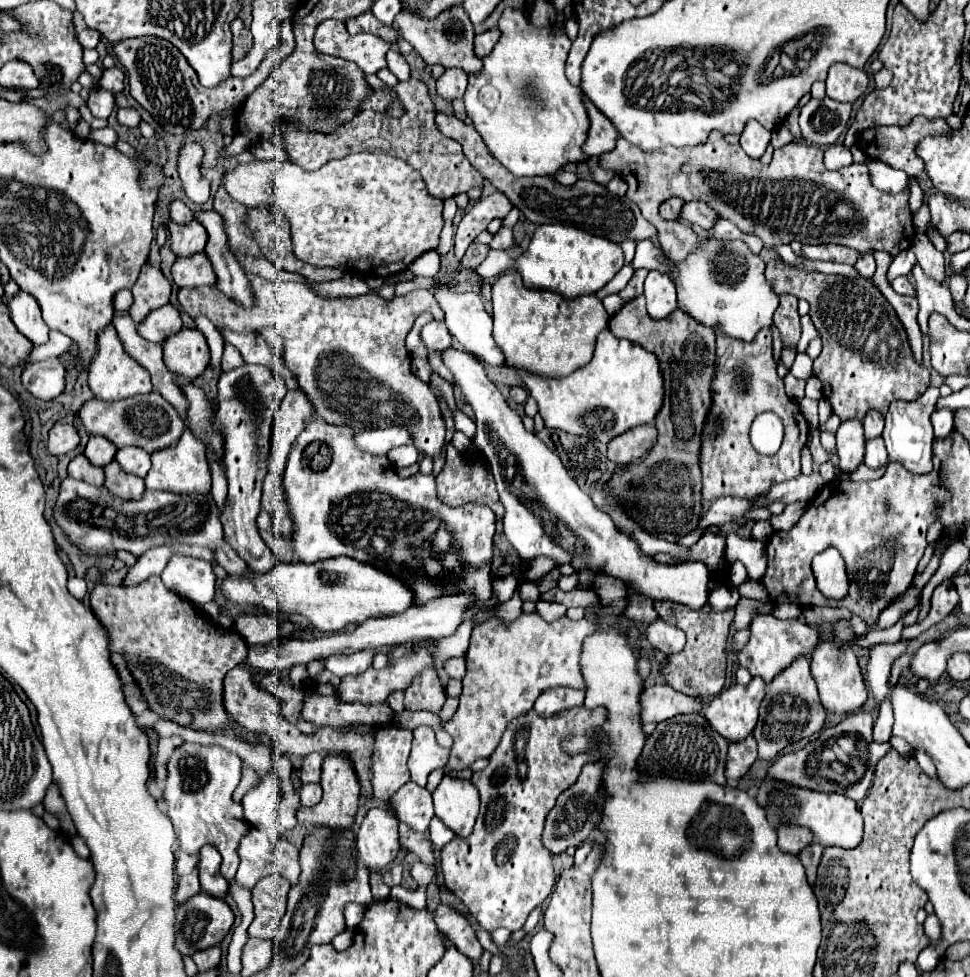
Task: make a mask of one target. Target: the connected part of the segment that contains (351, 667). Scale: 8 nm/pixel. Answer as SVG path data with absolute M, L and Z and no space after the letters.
M380 648L378 650L362 650L362 652L356 652L354 656L328 656L322 660L324 668L334 672L336 676L348 676L348 674L360 674L364 672L368 666L370 666L370 660L372 660L372 654L374 652L382 652Z

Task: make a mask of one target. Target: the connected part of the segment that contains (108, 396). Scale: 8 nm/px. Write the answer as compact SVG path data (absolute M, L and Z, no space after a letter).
M108 324L98 334L98 350L88 366L88 386L94 392L94 396L100 400L122 400L126 396L146 394L152 390L150 372L146 372L146 368L138 366L136 360L124 350L114 324Z

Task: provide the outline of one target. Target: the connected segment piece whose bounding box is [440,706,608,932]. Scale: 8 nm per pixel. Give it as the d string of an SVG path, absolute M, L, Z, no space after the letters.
M584 706L562 710L550 718L540 718L534 710L530 710L528 716L520 716L518 720L510 722L508 730L502 736L502 742L492 754L490 764L474 772L472 782L476 784L480 792L480 816L476 820L476 826L468 838L454 838L440 850L440 868L444 876L444 886L456 894L472 912L472 916L480 922L480 926L488 932L504 926L512 932L520 930L528 918L528 914L534 910L536 904L542 904L556 882L554 866L552 866L552 854L542 844L542 830L548 812L552 810L556 798L578 778L582 764L596 762L600 758L598 746L592 746L586 754L566 754L562 750L562 742L572 736L598 736L598 732L604 732L604 724L608 720L606 708L594 708L588 710Z

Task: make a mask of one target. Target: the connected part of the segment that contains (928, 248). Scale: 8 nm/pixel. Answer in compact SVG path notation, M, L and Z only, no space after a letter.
M918 232L914 236L914 254L924 270L924 274L932 280L944 280L946 274L944 274L944 256L942 252L938 252L934 248L934 244L928 240L928 236L924 232Z

